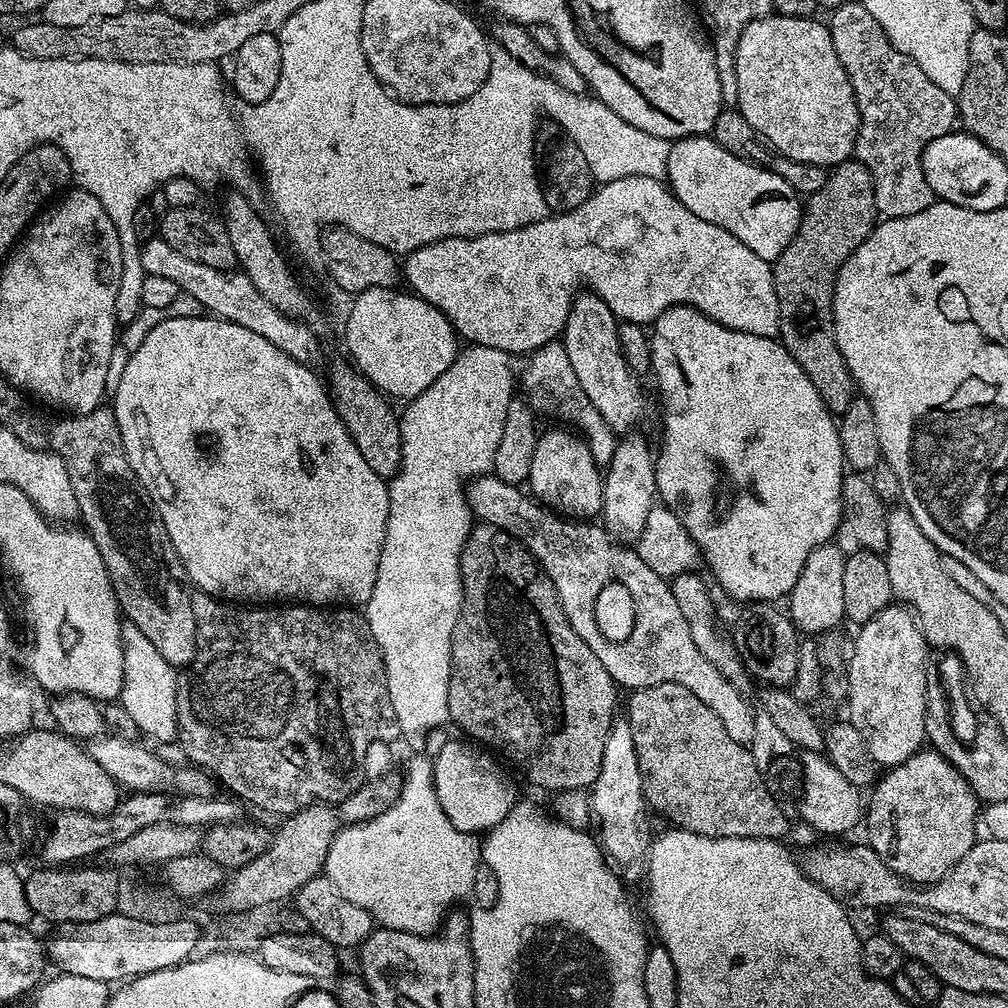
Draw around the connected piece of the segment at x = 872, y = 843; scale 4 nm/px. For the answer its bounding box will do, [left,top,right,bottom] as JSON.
[866,750,982,884]

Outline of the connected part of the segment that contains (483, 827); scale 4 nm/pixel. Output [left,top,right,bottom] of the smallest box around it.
[432,740,517,834]

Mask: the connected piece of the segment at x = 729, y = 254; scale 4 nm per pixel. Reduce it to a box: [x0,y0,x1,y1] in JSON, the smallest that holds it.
[402,177,780,354]

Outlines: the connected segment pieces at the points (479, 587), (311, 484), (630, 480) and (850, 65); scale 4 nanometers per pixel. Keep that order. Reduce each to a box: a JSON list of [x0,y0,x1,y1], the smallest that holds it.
[[448,522,618,794],[110,314,388,606],[603,430,658,538],[827,2,958,220]]

